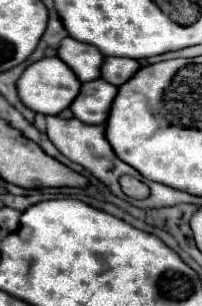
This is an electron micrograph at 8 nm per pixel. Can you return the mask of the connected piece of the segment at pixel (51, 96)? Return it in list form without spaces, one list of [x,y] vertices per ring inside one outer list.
[[[56,56],[42,58],[42,60],[30,64],[16,82],[16,90],[18,90],[22,104],[26,108],[30,108],[32,112],[44,114],[44,116],[54,116],[54,114],[60,114],[62,110],[66,110],[72,104],[72,100],[78,96],[80,86],[82,84],[74,76],[74,72]]]

